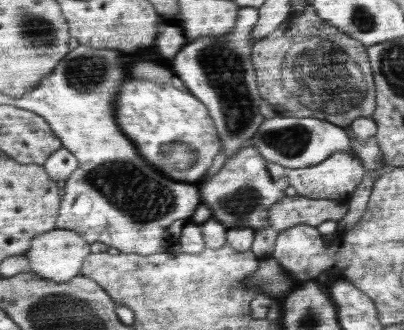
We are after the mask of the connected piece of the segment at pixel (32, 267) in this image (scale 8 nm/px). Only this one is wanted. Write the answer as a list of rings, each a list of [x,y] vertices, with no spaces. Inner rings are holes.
[[[55,228],[34,237],[30,248],[22,255],[29,261],[25,272],[33,273],[37,277],[49,279],[49,281],[69,281],[81,273],[83,259],[91,254],[89,244],[75,231],[69,229]]]

